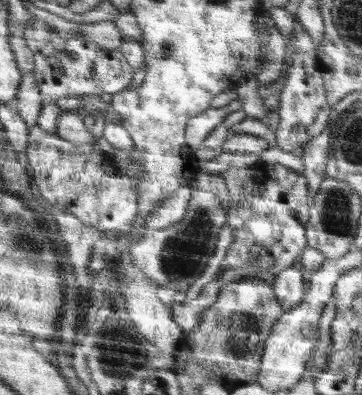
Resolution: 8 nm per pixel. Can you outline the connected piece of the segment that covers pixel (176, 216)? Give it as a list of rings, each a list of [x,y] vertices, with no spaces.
[[[188,183],[181,185],[176,194],[173,194],[173,198],[163,200],[156,205],[157,207],[152,215],[145,219],[145,226],[161,230],[172,226],[172,224],[177,224],[186,214],[190,198],[194,194]]]

